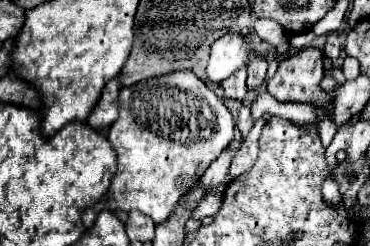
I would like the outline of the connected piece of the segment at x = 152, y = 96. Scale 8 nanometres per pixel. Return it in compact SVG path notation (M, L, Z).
M173 71L161 77L139 81L135 85L123 87L119 95L119 117L109 129L109 141L117 151L119 169L111 181L111 187L103 199L85 211L85 223L93 225L93 211L141 211L149 215L155 225L165 223L173 213L175 205L191 191L191 187L201 179L205 169L215 161L231 141L233 141L235 121L221 99L191 71Z

